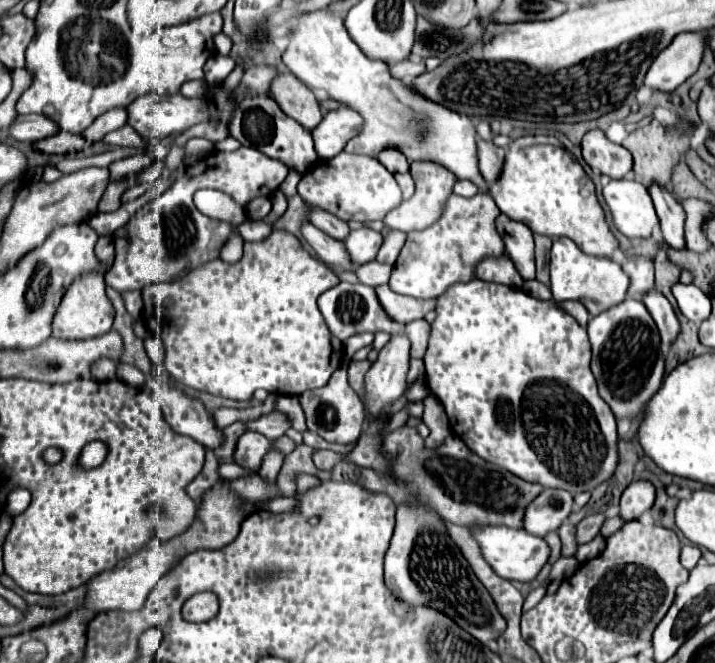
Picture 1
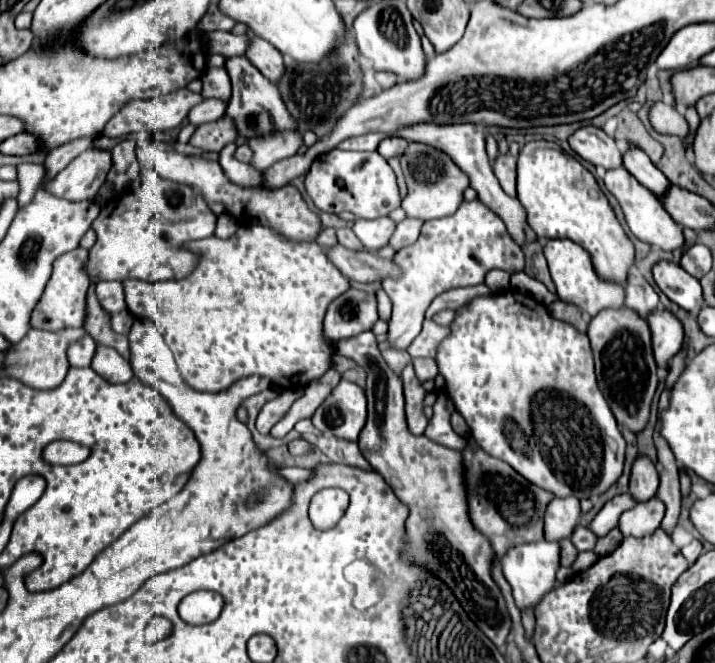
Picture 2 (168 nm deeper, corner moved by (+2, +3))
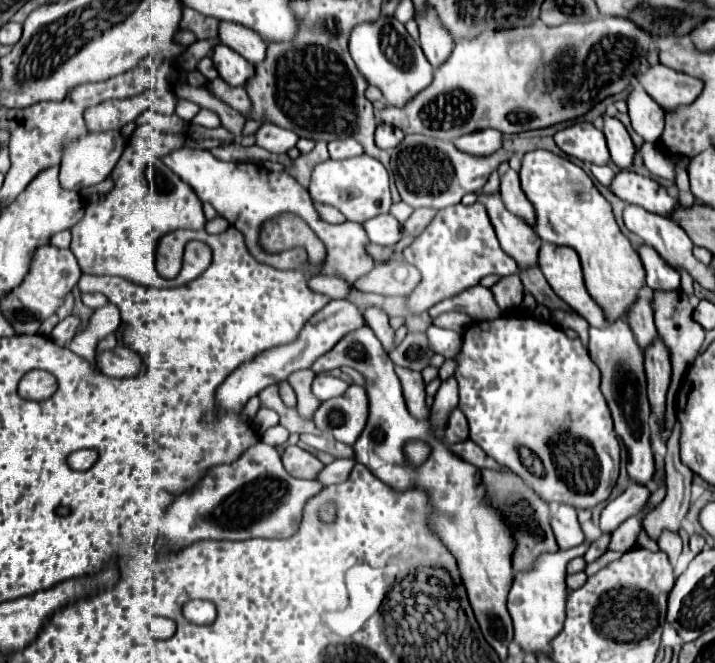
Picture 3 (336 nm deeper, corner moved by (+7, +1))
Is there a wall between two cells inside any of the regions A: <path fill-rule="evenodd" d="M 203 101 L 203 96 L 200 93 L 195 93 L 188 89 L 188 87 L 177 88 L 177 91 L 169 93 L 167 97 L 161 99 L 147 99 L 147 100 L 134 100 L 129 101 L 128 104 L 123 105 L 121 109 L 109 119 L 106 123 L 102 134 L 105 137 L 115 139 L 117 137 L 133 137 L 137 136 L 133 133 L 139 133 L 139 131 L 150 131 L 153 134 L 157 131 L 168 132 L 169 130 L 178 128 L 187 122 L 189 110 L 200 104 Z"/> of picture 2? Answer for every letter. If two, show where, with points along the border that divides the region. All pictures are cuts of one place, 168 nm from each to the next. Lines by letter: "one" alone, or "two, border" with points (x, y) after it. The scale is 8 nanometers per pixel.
A: one

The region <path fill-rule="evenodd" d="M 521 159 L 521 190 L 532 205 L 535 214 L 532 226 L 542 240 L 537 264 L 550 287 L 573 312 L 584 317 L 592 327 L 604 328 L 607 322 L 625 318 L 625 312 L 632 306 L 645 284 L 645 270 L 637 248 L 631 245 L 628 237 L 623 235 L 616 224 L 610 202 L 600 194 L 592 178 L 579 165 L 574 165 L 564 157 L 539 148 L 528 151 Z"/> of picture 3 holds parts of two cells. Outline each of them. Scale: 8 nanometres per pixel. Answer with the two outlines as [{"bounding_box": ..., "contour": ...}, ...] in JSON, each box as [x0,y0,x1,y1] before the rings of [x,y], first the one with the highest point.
[{"bounding_box":[519,148,645,322],"contour":[[[539,148],[528,151],[522,155],[521,159],[522,168],[519,172],[521,190],[531,203],[533,214],[535,214],[533,229],[536,230],[542,242],[555,246],[573,247],[576,250],[588,292],[591,292],[592,299],[606,312],[607,322],[625,318],[625,312],[632,306],[633,300],[636,300],[640,289],[645,284],[645,270],[637,248],[631,245],[628,237],[623,235],[616,224],[610,202],[600,194],[592,178],[579,165],[574,165],[564,157],[558,157],[553,152]]]},{"bounding_box":[537,242,607,328],"contour":[[[542,242],[537,264],[540,266],[540,270],[542,270],[552,290],[562,301],[565,301],[573,312],[584,317],[592,327],[604,328],[607,326],[607,314],[600,307],[600,304],[592,299],[591,292],[588,292],[587,284],[582,274],[582,266],[580,266],[580,258],[573,247],[555,246]]]}]

